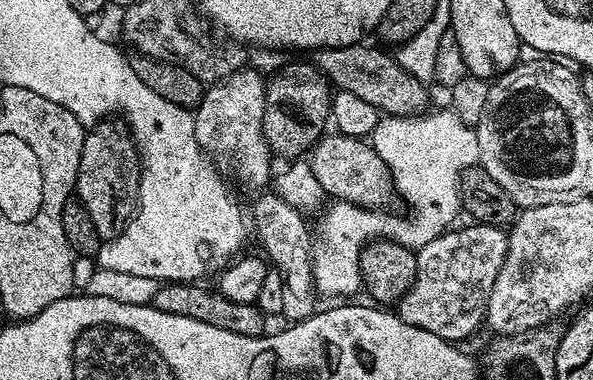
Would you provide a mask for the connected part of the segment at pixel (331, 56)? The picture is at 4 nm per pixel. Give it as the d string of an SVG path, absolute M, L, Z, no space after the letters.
M366 45L316 50L313 51L312 61L335 91L353 92L383 115L409 118L412 114L423 113L427 109L427 87L424 83L416 80L412 72L404 72L393 53L385 54L374 46Z

